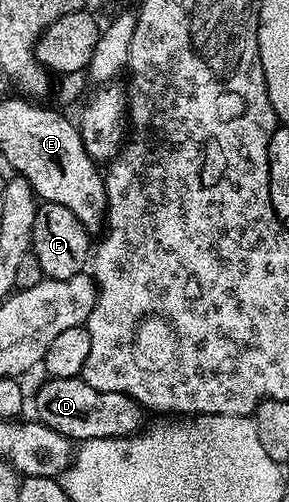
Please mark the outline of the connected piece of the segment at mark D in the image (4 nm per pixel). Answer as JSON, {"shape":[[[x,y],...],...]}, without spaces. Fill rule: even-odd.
{"shape":[[[81,376],[72,378],[43,379],[34,396],[34,412],[37,423],[56,430],[72,442],[92,438],[120,438],[135,435],[143,427],[144,409],[131,396],[119,392],[98,392],[96,386],[88,386]]]}

